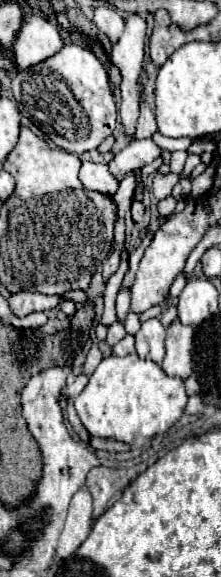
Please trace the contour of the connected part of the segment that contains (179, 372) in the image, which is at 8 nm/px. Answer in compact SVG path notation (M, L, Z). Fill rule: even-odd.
M175 319L167 329L165 341L165 357L163 357L163 371L167 375L175 375L187 379L193 373L193 342L195 330L189 325L183 325Z

